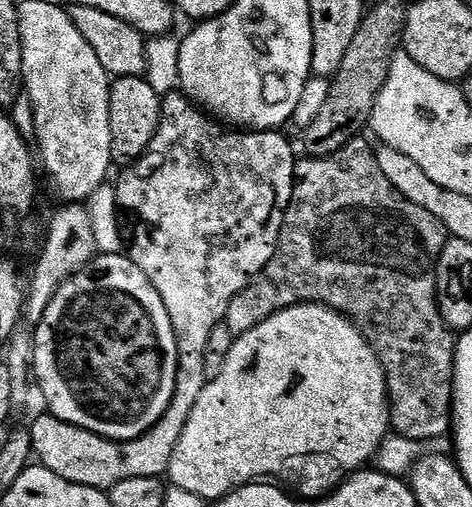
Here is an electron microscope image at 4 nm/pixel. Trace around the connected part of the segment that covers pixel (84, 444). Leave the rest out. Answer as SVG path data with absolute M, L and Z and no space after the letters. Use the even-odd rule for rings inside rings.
M171 92L162 98L162 120L158 127L158 133L150 142L150 149L137 162L121 171L122 175L119 176L118 182L116 181L116 189L118 191L118 209L124 215L124 222L128 227L128 256L138 265L140 272L144 272L144 276L148 276L148 280L154 285L156 292L160 292L160 300L164 300L164 308L168 308L168 316L172 320L172 328L178 341L178 387L174 389L174 399L170 409L166 411L166 417L159 421L149 433L143 434L132 442L112 442L109 438L102 438L99 434L93 434L84 428L68 424L49 412L43 412L34 423L29 423L28 426L30 439L34 445L33 457L44 468L56 472L56 476L60 476L72 484L109 491L112 486L120 484L121 481L126 481L129 478L161 479L165 470L167 473L171 469L171 459L174 457L175 446L182 435L182 427L190 419L190 413L196 404L198 394L206 383L205 373L202 371L201 366L205 358L208 340L214 334L214 330L225 323L226 313L236 295L247 290L258 275L266 269L266 265L274 258L274 253L278 251L278 241L282 235L286 210L290 206L290 201L294 195L296 157L294 158L293 148L286 142L266 142L265 138L267 137L260 132L235 132L233 129L219 124L211 115L195 106L181 92Z

